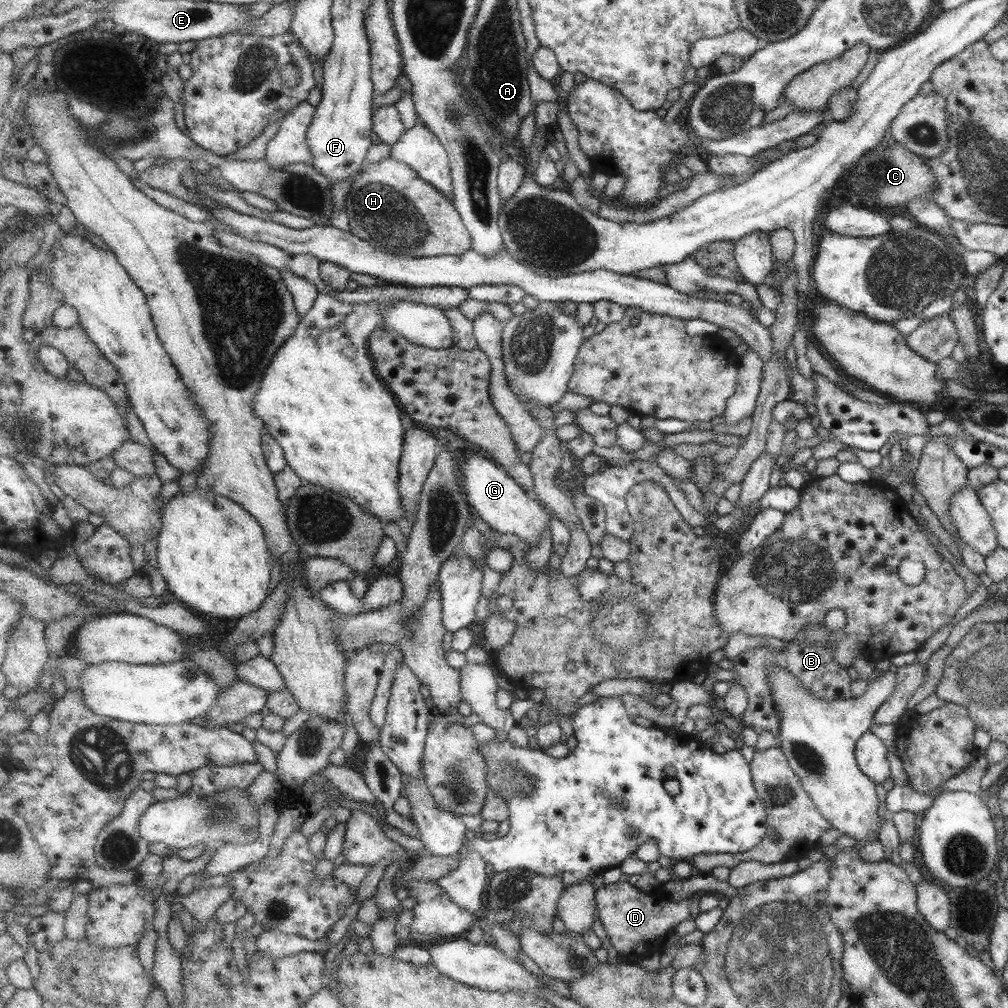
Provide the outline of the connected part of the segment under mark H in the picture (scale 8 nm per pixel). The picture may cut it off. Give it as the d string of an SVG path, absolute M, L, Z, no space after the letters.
M389 157L365 165L346 200L353 234L376 249L412 257L459 256L472 248L472 236L457 212L454 201L445 198L412 166Z

